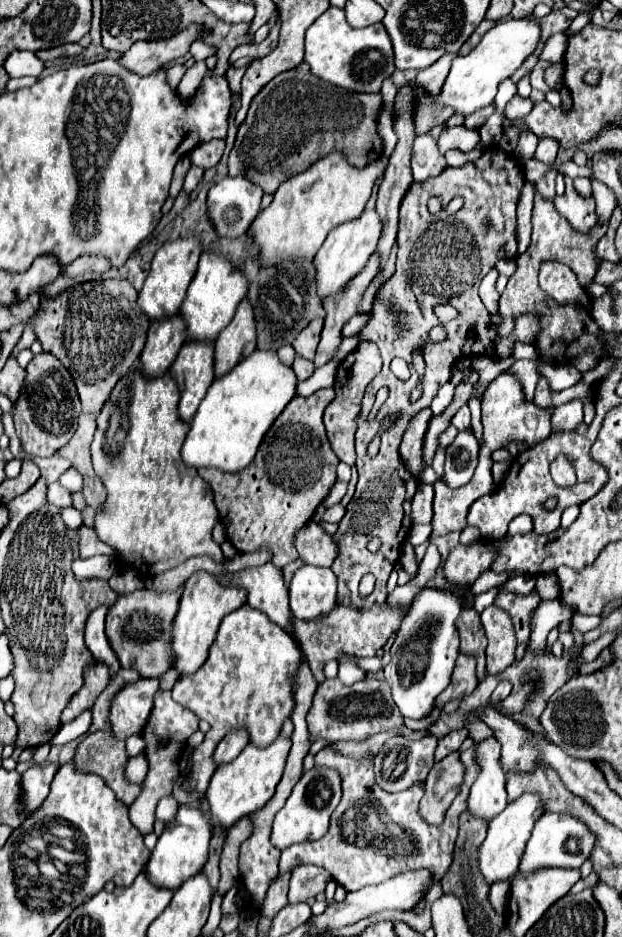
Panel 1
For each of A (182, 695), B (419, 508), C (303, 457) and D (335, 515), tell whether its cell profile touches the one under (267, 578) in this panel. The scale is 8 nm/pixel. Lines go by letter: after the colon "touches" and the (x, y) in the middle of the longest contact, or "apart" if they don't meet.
A: touches (271, 620)
B: apart
C: touches (276, 565)
D: apart

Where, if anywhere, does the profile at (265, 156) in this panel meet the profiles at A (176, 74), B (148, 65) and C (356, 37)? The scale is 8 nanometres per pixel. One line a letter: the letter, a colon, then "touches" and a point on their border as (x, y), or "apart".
A: apart
B: apart
C: touches (334, 84)

